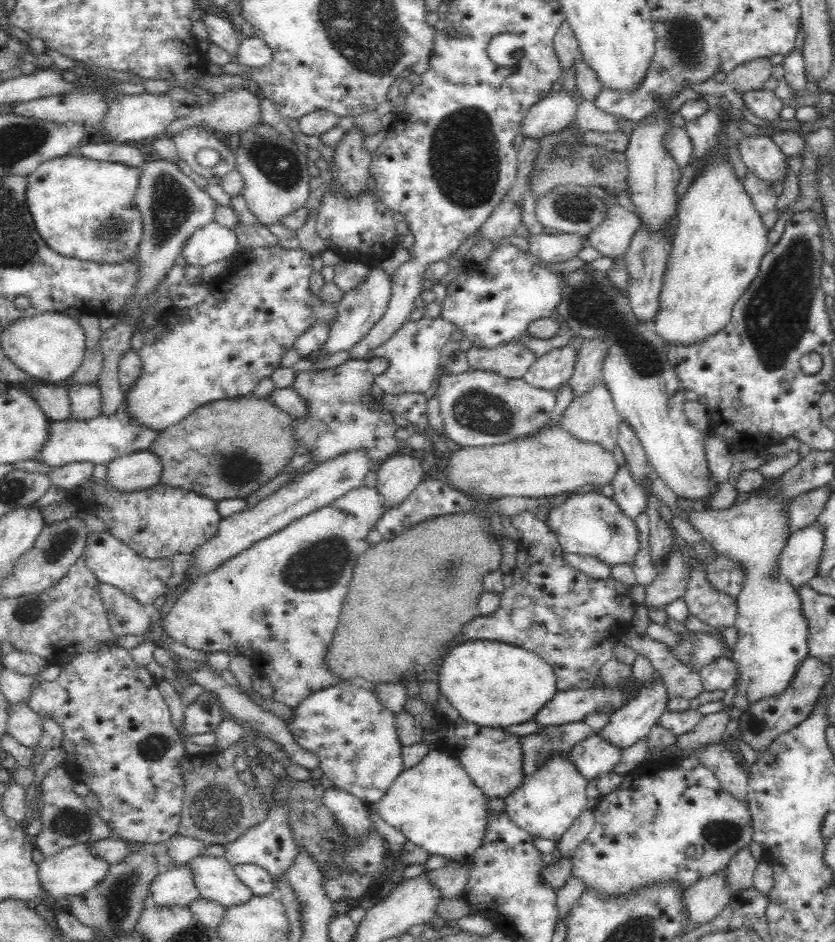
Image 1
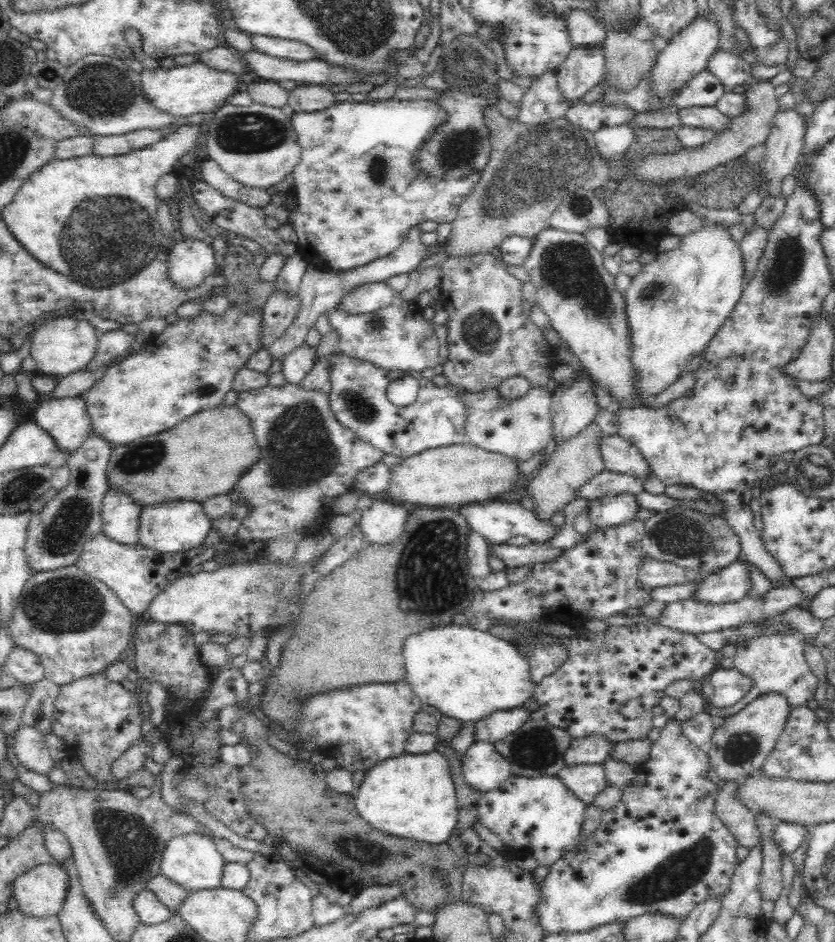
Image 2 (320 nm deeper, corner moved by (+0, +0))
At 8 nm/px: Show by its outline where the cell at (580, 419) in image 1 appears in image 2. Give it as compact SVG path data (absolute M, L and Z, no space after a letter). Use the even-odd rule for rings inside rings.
M590 423L575 437L558 445L550 456L548 463L536 470L526 483L526 496L532 501L532 513L543 522L549 522L562 508L577 497L578 489L585 485L593 476L605 469L598 442L602 440L602 430L596 423Z

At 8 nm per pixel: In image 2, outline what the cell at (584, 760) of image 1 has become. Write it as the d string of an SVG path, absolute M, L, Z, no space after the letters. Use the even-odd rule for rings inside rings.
M603 764L565 766L557 777L584 805L592 803L607 788Z

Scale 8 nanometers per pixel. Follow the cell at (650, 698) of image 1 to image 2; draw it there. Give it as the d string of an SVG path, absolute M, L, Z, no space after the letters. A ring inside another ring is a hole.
M600 736L571 740L564 754L564 765L603 764L611 756L613 746L612 742Z

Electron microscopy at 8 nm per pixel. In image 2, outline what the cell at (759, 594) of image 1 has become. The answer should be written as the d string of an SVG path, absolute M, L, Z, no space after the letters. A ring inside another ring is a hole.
M618 433L604 434L598 442L598 449L606 470L634 474L644 479L650 474L648 461L638 447Z

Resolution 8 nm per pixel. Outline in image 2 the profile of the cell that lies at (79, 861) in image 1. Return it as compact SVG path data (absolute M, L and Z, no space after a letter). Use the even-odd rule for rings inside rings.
M55 862L24 872L12 882L11 896L24 916L57 916L68 890L68 873Z

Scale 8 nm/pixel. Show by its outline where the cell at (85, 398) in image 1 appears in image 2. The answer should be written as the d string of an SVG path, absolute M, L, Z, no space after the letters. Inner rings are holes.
M43 397L34 410L34 422L44 429L56 447L71 455L91 433L83 397Z

